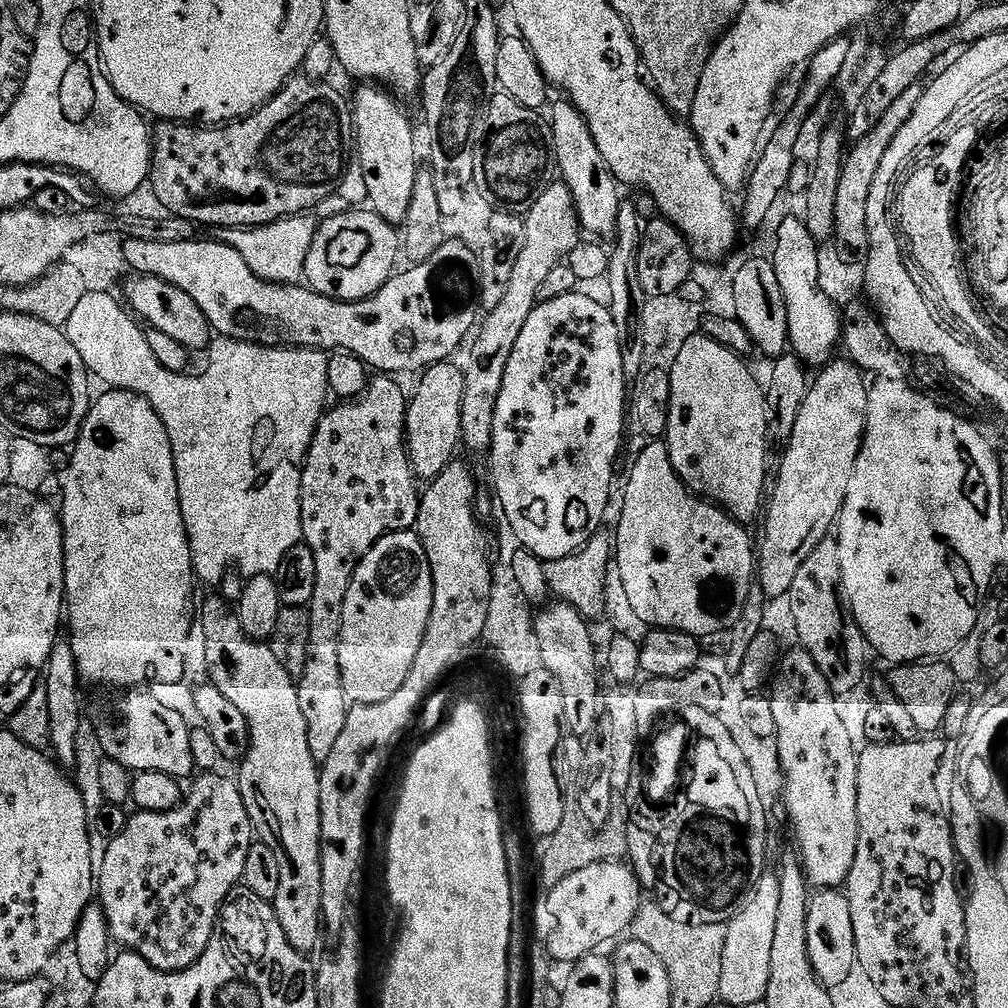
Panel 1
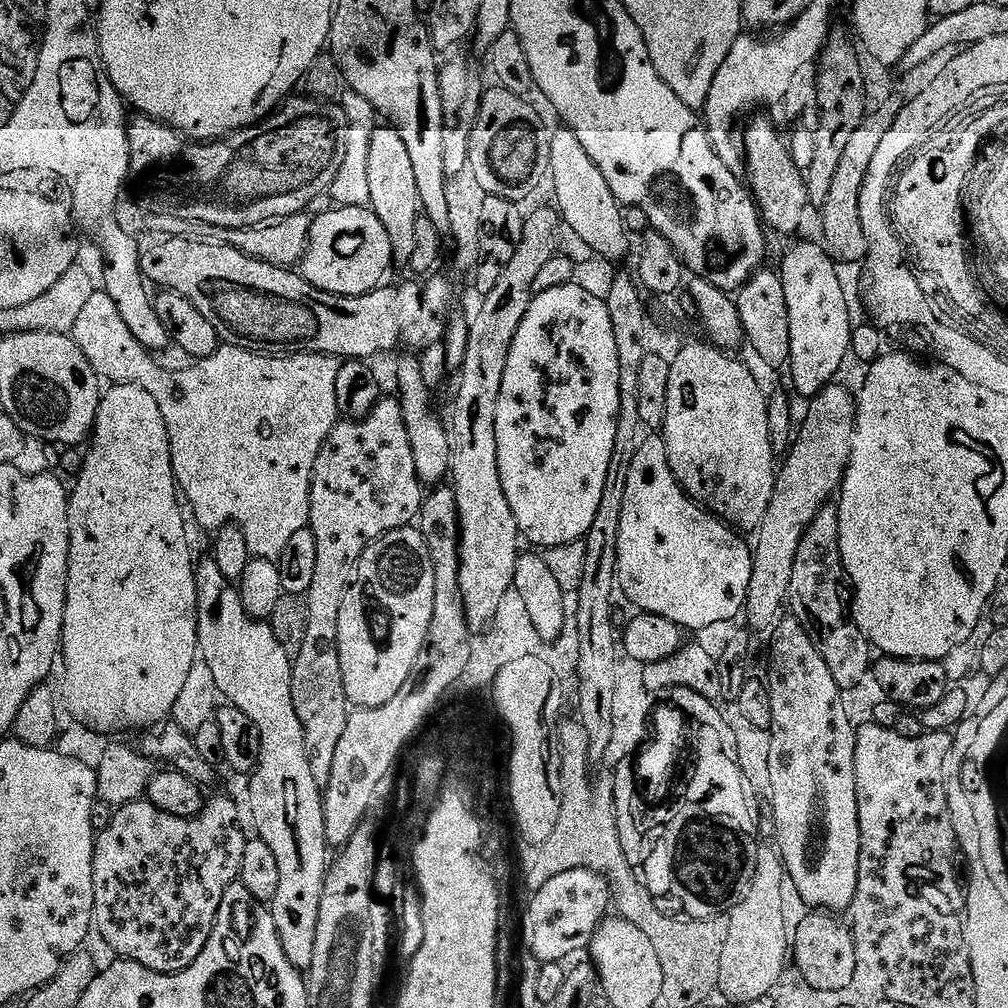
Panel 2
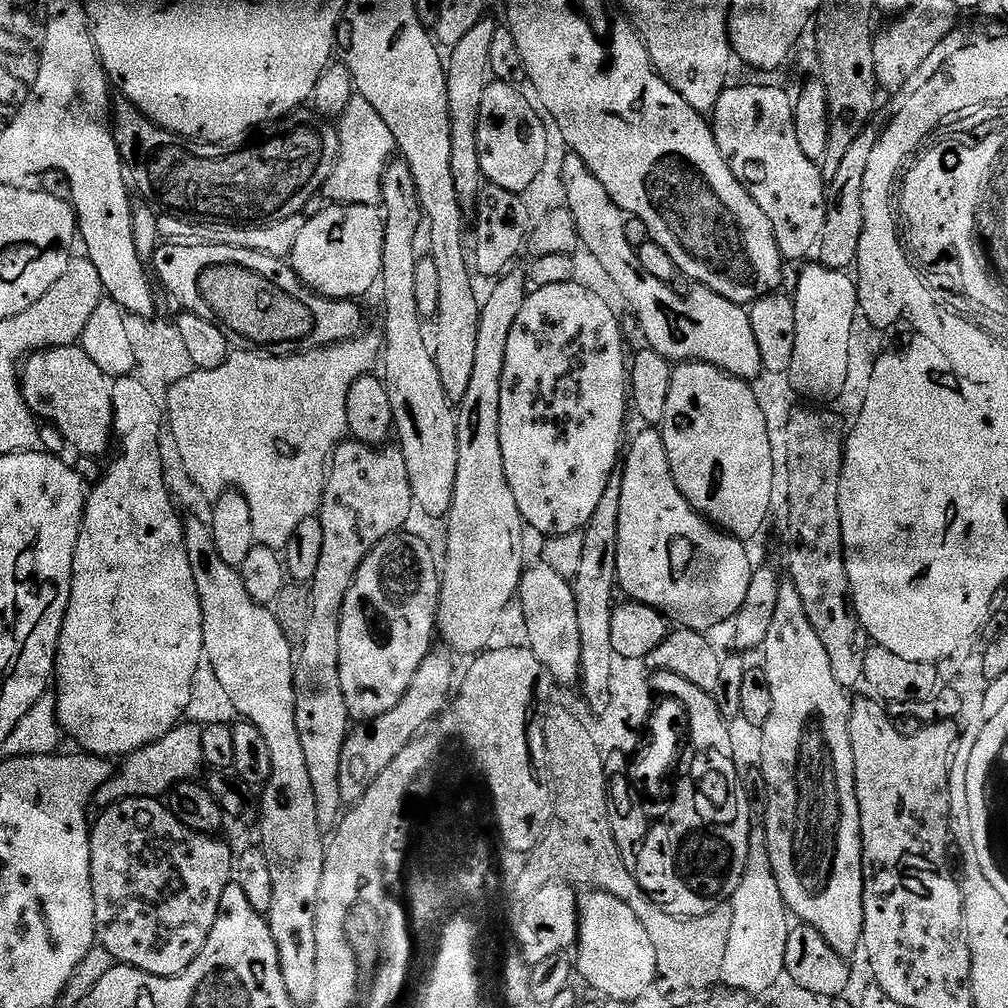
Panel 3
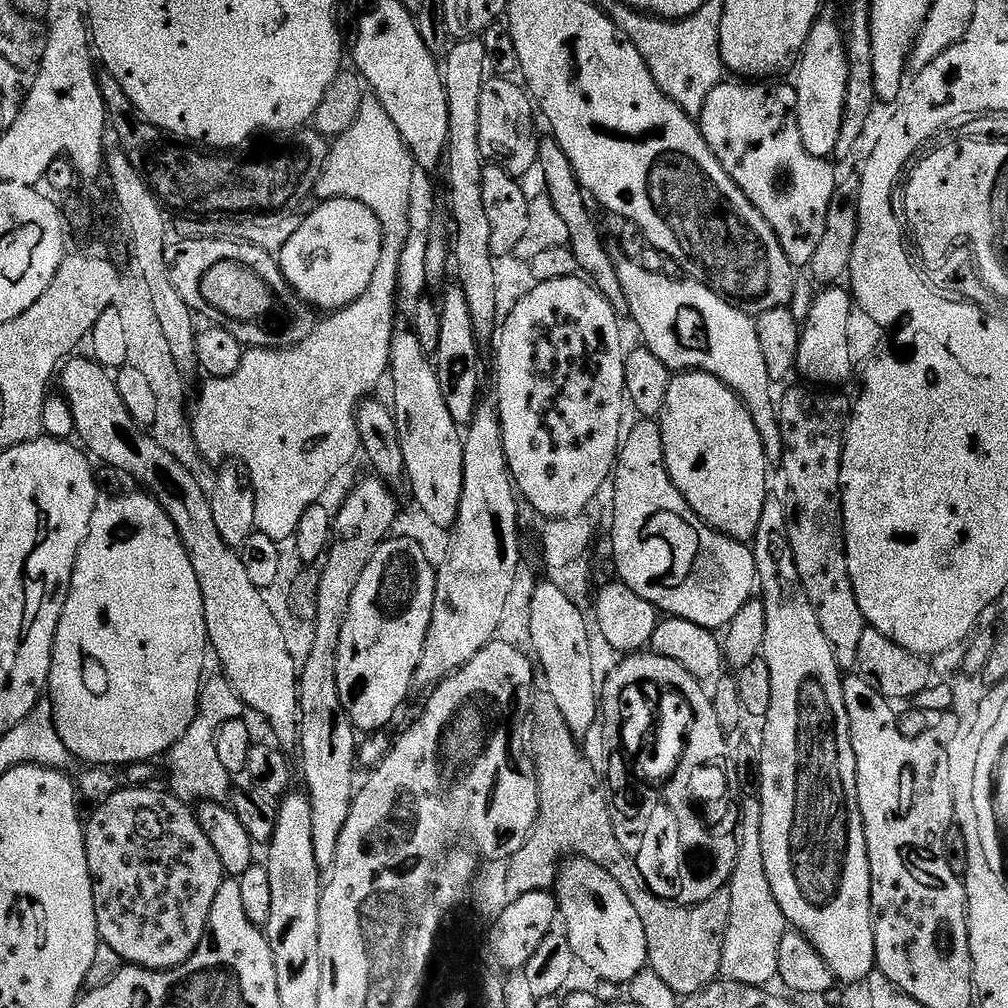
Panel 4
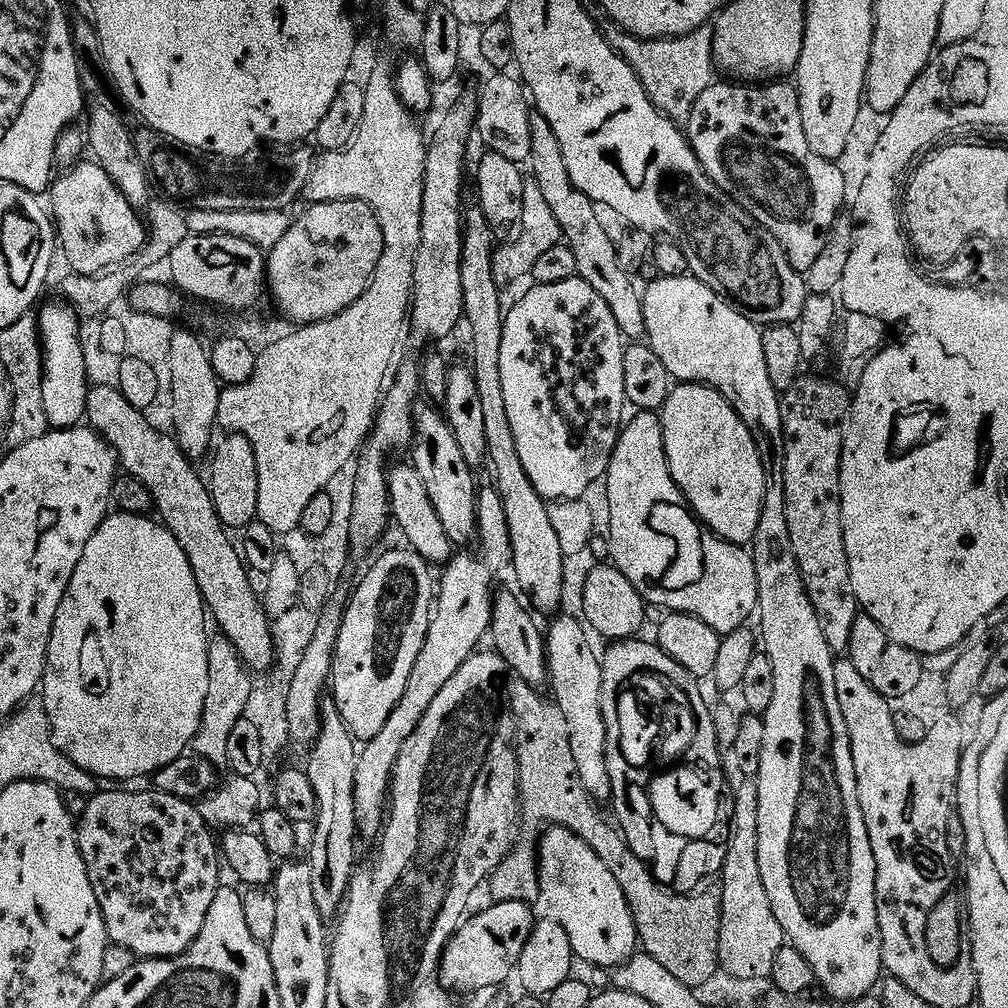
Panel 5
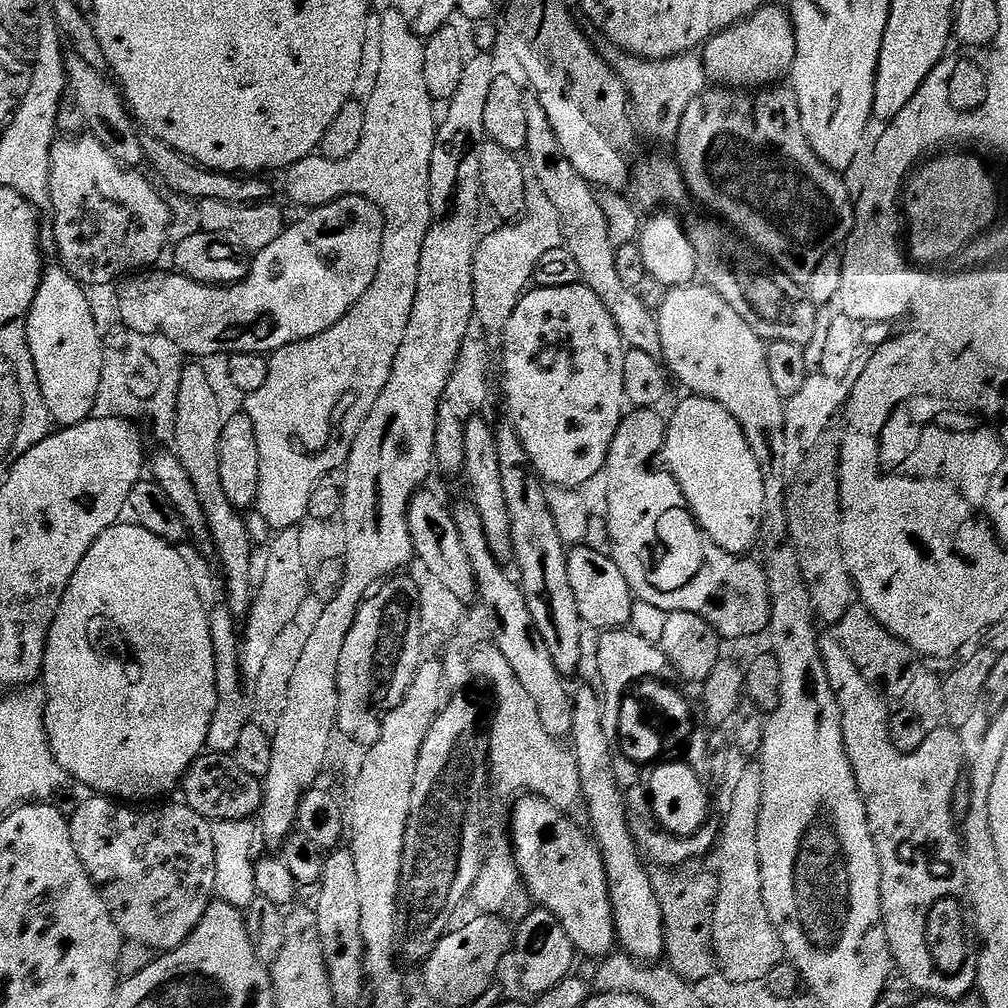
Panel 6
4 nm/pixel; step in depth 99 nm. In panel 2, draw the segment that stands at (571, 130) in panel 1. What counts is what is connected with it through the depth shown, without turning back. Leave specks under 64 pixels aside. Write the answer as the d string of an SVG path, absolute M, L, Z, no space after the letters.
M561 126L552 134L550 142L550 188L556 195L554 201L561 221L582 238L593 257L619 262L628 252L630 237L624 225L624 208L614 198L602 170L594 166L594 158L586 154L582 142L574 138L570 129Z

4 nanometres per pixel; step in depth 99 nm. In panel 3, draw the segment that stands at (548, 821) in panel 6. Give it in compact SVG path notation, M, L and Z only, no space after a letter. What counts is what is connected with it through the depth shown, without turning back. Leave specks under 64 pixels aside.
M588 890L579 897L580 928L576 933L574 945L574 968L580 976L596 992L604 995L605 1001L626 1000L636 1002L636 999L656 982L656 959L654 958L654 946L650 946L650 934L646 934L646 926L638 922L638 914L626 906L620 898L614 898L609 892L597 892Z

